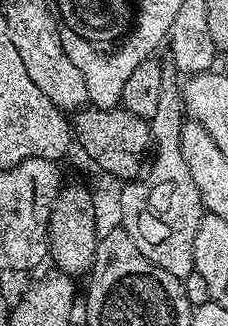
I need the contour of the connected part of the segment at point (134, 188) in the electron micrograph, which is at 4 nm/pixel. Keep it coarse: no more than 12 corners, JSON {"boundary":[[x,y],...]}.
{"boundary":[[163,65],[152,161],[123,185],[120,226],[184,280],[204,207],[180,148],[180,72]]}

